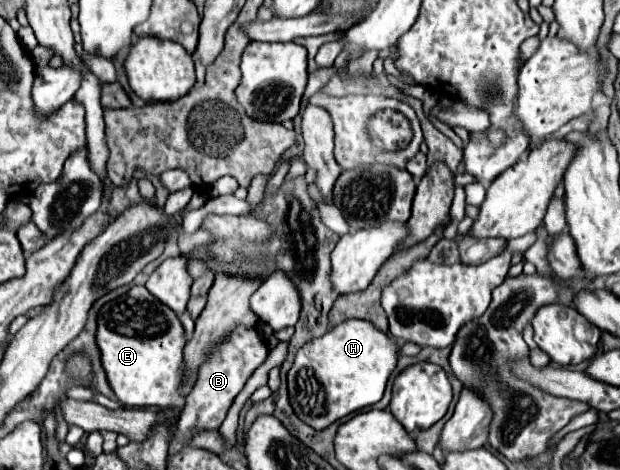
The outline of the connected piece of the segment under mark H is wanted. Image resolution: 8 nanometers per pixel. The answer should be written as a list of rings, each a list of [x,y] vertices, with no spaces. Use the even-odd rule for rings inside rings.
[[[346,320],[298,350],[288,372],[290,404],[302,422],[324,430],[346,414],[376,404],[384,396],[396,360],[398,346],[386,334],[366,320]]]

